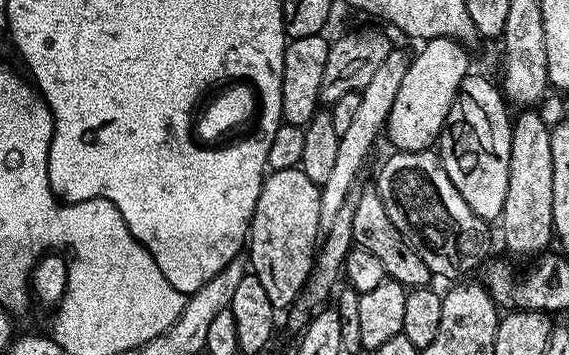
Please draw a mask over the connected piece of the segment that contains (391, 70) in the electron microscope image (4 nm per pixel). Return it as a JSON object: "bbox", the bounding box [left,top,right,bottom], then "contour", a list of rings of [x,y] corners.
{"bbox":[319,46,410,233],"contour":[[[397,46],[390,47],[387,58],[383,58],[383,63],[379,70],[375,70],[375,75],[371,77],[371,82],[361,92],[359,107],[355,110],[355,115],[351,117],[351,123],[347,130],[341,133],[339,150],[335,157],[333,172],[327,177],[327,182],[320,184],[321,205],[319,206],[319,226],[322,233],[329,231],[331,222],[334,221],[335,214],[338,213],[344,199],[347,198],[348,191],[353,185],[358,183],[357,175],[361,172],[361,166],[373,146],[373,142],[382,134],[385,123],[389,121],[389,111],[391,106],[395,106],[395,94],[399,94],[399,86],[403,86],[403,78],[409,69],[410,53],[405,53]]]}

